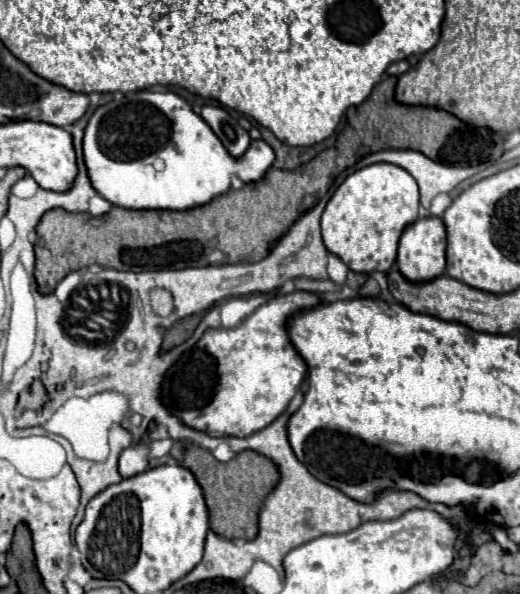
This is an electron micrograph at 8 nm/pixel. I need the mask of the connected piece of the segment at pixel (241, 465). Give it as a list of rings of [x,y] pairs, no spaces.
[[[174,442],[170,456],[178,464],[188,468],[194,474],[196,482],[200,484],[206,498],[206,506],[210,510],[210,526],[214,534],[224,536],[228,540],[232,538],[252,540],[258,534],[258,512],[262,508],[264,498],[278,484],[278,470],[268,458],[252,450],[244,450],[236,454],[230,462],[222,464],[208,450],[200,446],[192,448],[182,442]]]

